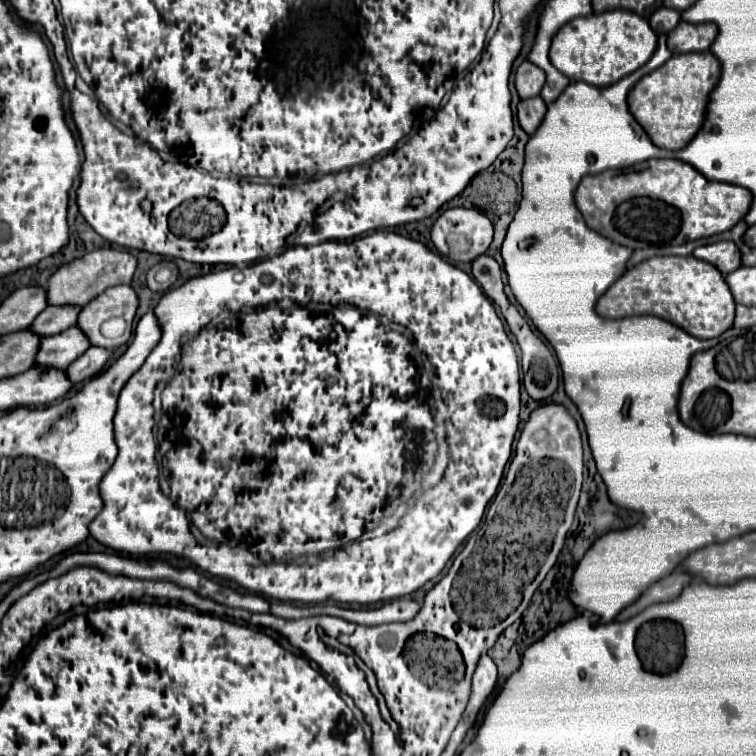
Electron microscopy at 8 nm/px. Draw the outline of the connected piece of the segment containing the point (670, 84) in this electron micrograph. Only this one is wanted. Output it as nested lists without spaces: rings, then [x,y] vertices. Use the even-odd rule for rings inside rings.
[[[684,53],[670,57],[660,69],[644,75],[628,95],[630,113],[644,127],[650,139],[664,149],[682,149],[700,131],[710,93],[720,81],[720,61],[710,53]]]

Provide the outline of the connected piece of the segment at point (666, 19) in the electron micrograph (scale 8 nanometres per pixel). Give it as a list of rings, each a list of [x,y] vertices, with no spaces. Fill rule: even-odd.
[[[660,7],[650,17],[650,25],[656,33],[670,33],[678,23],[680,23],[680,13],[676,9],[668,9],[668,7]]]

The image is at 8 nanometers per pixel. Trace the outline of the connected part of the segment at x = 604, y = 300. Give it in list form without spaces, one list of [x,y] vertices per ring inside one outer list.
[[[652,257],[628,269],[596,303],[598,315],[620,319],[630,315],[662,317],[698,339],[714,339],[732,327],[736,301],[718,269],[696,257]]]

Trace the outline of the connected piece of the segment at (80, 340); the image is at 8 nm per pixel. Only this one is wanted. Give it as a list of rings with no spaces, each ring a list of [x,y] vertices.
[[[74,325],[62,333],[42,337],[36,365],[54,365],[58,369],[68,369],[68,365],[76,361],[88,347],[88,337],[82,333],[80,327]]]

